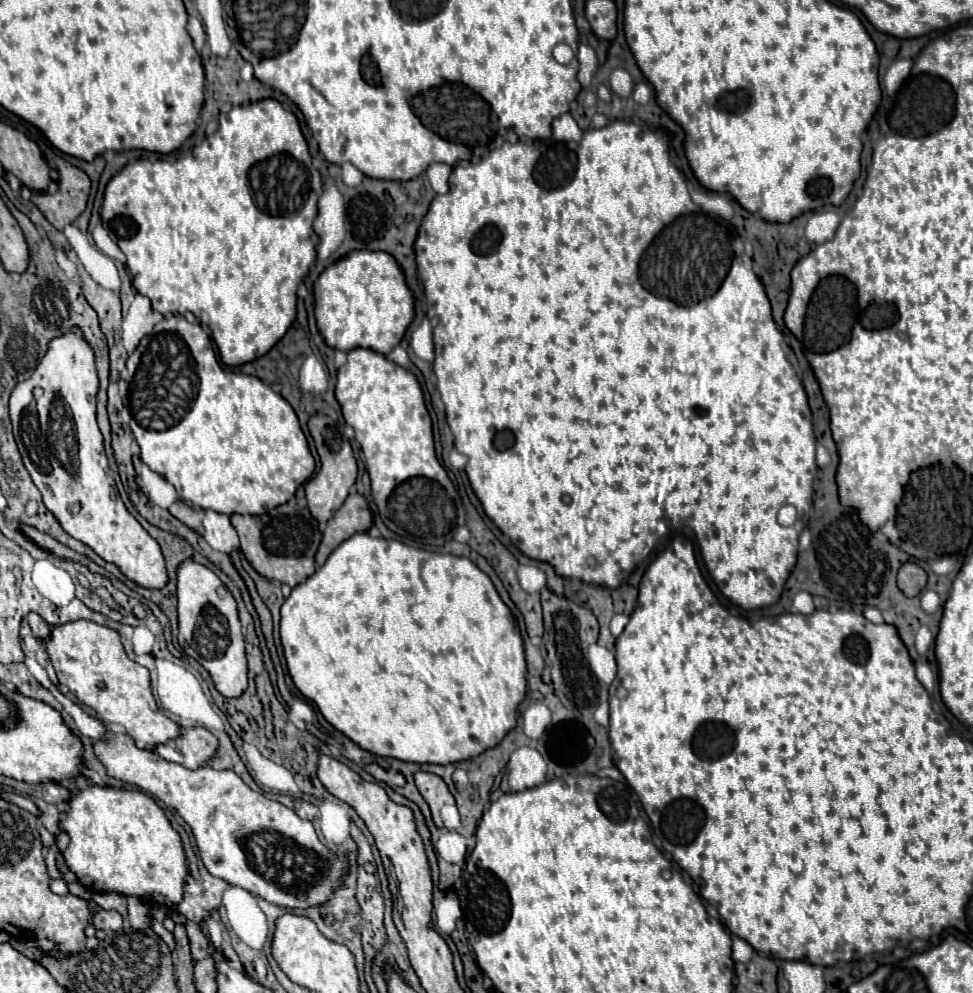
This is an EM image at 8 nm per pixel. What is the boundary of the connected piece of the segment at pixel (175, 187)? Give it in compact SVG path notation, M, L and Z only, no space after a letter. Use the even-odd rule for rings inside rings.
M261 99L249 105L235 105L231 109L221 111L217 131L205 137L205 141L197 147L195 153L181 155L178 159L157 159L153 162L139 159L125 165L123 171L119 171L105 189L101 219L103 219L103 227L111 231L111 239L121 247L121 251L127 257L127 267L135 275L135 281L133 281L135 289L151 299L153 309L163 315L165 313L183 315L185 311L191 311L201 323L205 323L211 329L215 345L219 347L221 361L225 365L241 365L241 363L249 363L263 357L287 333L287 329L295 321L297 285L309 273L309 267L313 265L317 257L315 245L319 243L319 237L313 231L313 219L317 217L317 199L321 191L323 191L321 175L311 163L307 141L301 133L297 117L291 111L287 111L279 101Z

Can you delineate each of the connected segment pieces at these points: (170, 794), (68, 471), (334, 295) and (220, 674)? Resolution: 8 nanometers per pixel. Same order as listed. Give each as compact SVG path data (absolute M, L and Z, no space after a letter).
M107 731L105 737L97 741L95 753L103 761L111 777L127 785L139 787L143 789L143 793L179 811L179 815L191 825L191 831L197 839L197 847L201 851L201 859L213 877L243 887L245 891L273 905L279 905L283 909L307 909L315 905L325 905L341 887L343 879L351 869L347 853L339 855L331 851L327 845L323 845L309 819L301 819L293 809L267 799L263 793L249 789L243 783L243 779L233 771L217 771L213 767L201 767L191 771L179 763L169 763L165 759L159 759L155 751L139 749L129 735L121 735L113 731Z
M69 327L51 339L33 375L13 389L9 401L13 435L25 467L43 495L45 507L57 517L61 527L71 537L87 543L99 557L115 563L133 583L161 589L167 583L161 547L127 511L111 477L103 435L95 417L97 391L95 353L87 339L83 339L83 331Z
M351 251L331 263L315 281L315 319L325 343L339 351L367 347L389 353L397 347L415 317L415 297L403 269L385 251Z
M185 559L177 567L177 601L179 645L209 671L221 695L239 697L247 689L247 659L237 603L231 591L211 569Z

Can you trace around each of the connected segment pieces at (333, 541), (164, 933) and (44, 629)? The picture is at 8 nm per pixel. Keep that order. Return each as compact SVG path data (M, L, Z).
M351 493L345 499L345 503L341 505L341 509L327 523L319 551L315 555L317 567L321 567L325 563L329 553L339 543L343 543L345 539L349 539L355 533L367 531L371 527L371 523L373 523L373 517L371 517L371 511L369 511L365 497L361 493Z
M150 915L151 920L151 929L154 931L156 935L161 937L163 941L168 945L171 949L172 954L176 955L175 952L175 941L172 933L170 933L164 926L163 923L157 921L152 915Z
M29 613L27 615L27 621L29 621L35 637L39 637L43 641L47 641L51 637L51 625L45 619L41 619L37 613Z

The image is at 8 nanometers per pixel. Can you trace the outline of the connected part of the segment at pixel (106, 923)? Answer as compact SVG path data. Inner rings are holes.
M99 909L93 915L93 925L95 925L95 929L103 929L103 931L117 931L123 925L123 917L117 911Z

